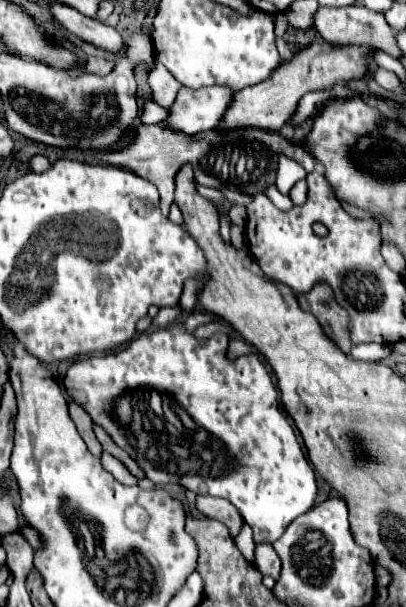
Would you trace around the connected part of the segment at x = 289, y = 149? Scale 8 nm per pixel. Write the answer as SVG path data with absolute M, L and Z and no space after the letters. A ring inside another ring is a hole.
M160 124L138 126L134 128L134 138L128 146L112 152L94 152L94 156L104 164L130 168L138 176L152 182L160 194L160 210L164 216L168 216L168 208L174 198L174 176L182 166L190 164L196 182L200 182L202 186L240 190L244 194L260 194L268 184L274 184L276 180L276 152L296 158L308 174L314 170L316 160L306 150L294 146L288 136L268 130L234 130L220 134L210 130L204 134L188 136L164 130L164 126Z

